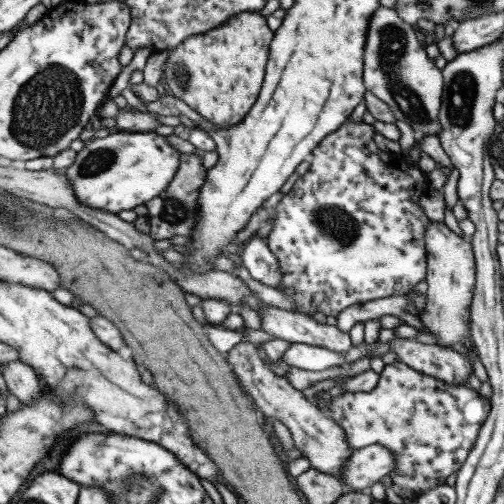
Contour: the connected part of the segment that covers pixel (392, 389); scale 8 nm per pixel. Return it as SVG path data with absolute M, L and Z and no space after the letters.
M397 358L392 364L384 365L378 384L370 393L340 394L332 399L328 409L328 416L342 426L348 443L355 449L373 444L384 445L390 449L396 455L396 468L388 474L388 483L408 488L412 496L418 497L446 483L450 474L458 472L476 442L482 423L489 417L491 402L479 392L466 388L464 384L454 386L422 374Z

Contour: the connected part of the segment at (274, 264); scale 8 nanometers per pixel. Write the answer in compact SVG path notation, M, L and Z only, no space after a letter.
M254 234L242 252L242 263L254 280L279 288L282 280L279 262L261 237Z

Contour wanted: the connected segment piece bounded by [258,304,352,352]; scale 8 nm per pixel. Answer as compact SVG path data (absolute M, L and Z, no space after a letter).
M264 304L258 315L261 328L274 335L274 338L316 345L332 352L348 352L352 338L336 325L316 322L312 316L298 311L288 311Z

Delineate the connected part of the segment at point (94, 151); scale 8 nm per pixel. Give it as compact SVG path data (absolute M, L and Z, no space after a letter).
M117 132L86 142L77 152L74 164L65 168L64 172L80 204L117 214L160 196L176 175L180 154L167 144L165 137L156 132Z

